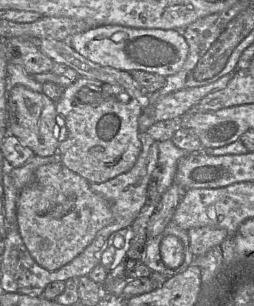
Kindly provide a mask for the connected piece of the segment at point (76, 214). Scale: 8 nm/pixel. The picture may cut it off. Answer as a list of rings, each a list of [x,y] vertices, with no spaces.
[[[60,161],[37,168],[33,181],[18,194],[16,216],[28,252],[48,271],[57,271],[71,262],[113,219],[109,203],[90,189],[86,179]]]

